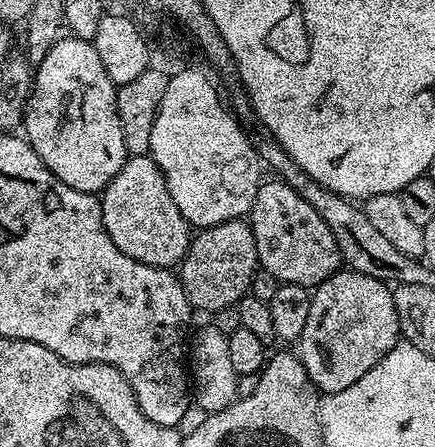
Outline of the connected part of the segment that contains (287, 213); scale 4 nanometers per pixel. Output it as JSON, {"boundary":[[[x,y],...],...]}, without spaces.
{"boundary":[[[278,180],[264,181],[253,200],[249,225],[262,270],[272,273],[279,284],[314,288],[329,280],[341,269],[337,240],[329,232],[329,224],[291,186]]]}

